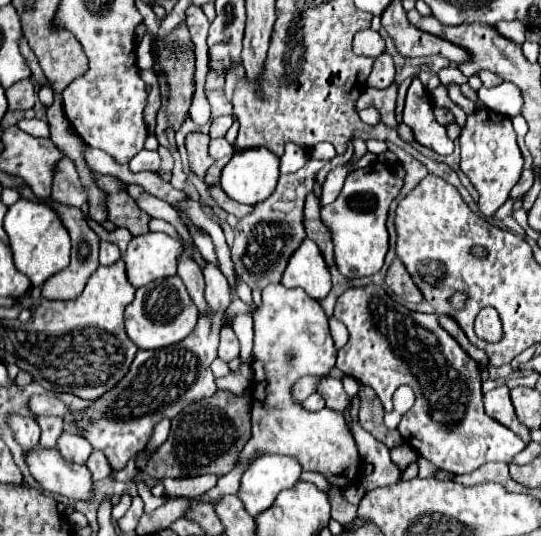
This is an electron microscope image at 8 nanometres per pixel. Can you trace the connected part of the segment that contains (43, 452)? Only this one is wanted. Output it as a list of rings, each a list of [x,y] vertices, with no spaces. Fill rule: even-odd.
[[[34,447],[32,451],[26,453],[26,463],[30,467],[32,477],[50,493],[56,495],[64,495],[68,499],[74,501],[92,501],[94,499],[94,489],[92,489],[92,475],[88,471],[86,465],[78,465],[78,463],[68,463],[56,449],[48,451],[44,447]]]

